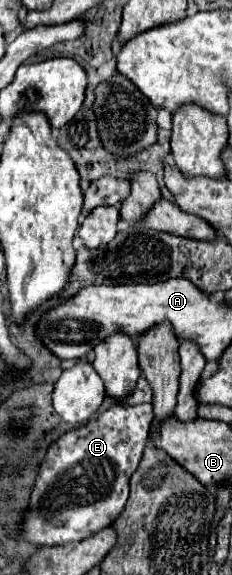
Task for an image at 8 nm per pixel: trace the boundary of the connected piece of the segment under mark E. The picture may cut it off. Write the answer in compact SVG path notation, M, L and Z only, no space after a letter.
M113 404L99 414L99 420L95 418L55 440L39 466L23 538L41 546L57 546L81 542L111 526L127 504L129 478L137 470L149 428L151 404Z

